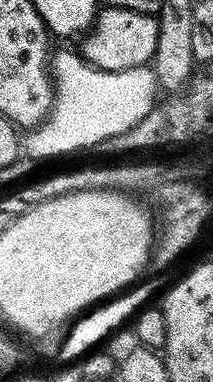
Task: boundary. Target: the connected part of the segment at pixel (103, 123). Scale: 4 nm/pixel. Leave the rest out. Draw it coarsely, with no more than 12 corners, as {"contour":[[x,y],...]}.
{"contour":[[55,53],[33,161],[93,149],[157,103],[151,67],[102,71]]}

